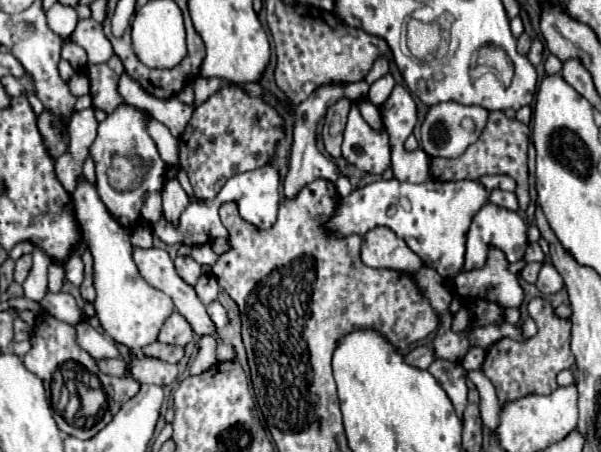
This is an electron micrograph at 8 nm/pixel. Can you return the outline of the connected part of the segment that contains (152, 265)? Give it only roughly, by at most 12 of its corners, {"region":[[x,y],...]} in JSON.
{"region":[[133,249],[149,285],[173,299],[195,335],[211,335],[205,305],[165,249]]}

